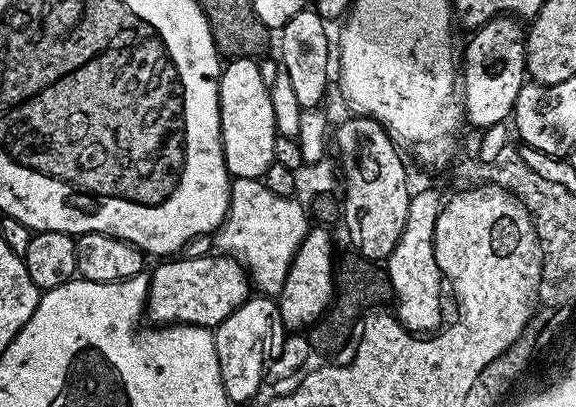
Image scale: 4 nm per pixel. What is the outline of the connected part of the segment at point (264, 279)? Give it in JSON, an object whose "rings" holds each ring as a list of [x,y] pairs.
{"rings":[[[236,178],[230,183],[230,207],[226,213],[226,219],[216,231],[218,238],[217,249],[221,253],[230,255],[248,271],[253,285],[258,286],[263,295],[277,296],[282,291],[284,280],[288,276],[288,268],[294,259],[294,253],[300,248],[308,229],[308,210],[301,206],[293,196],[285,198],[276,196],[266,186],[265,181],[256,178]]]}

